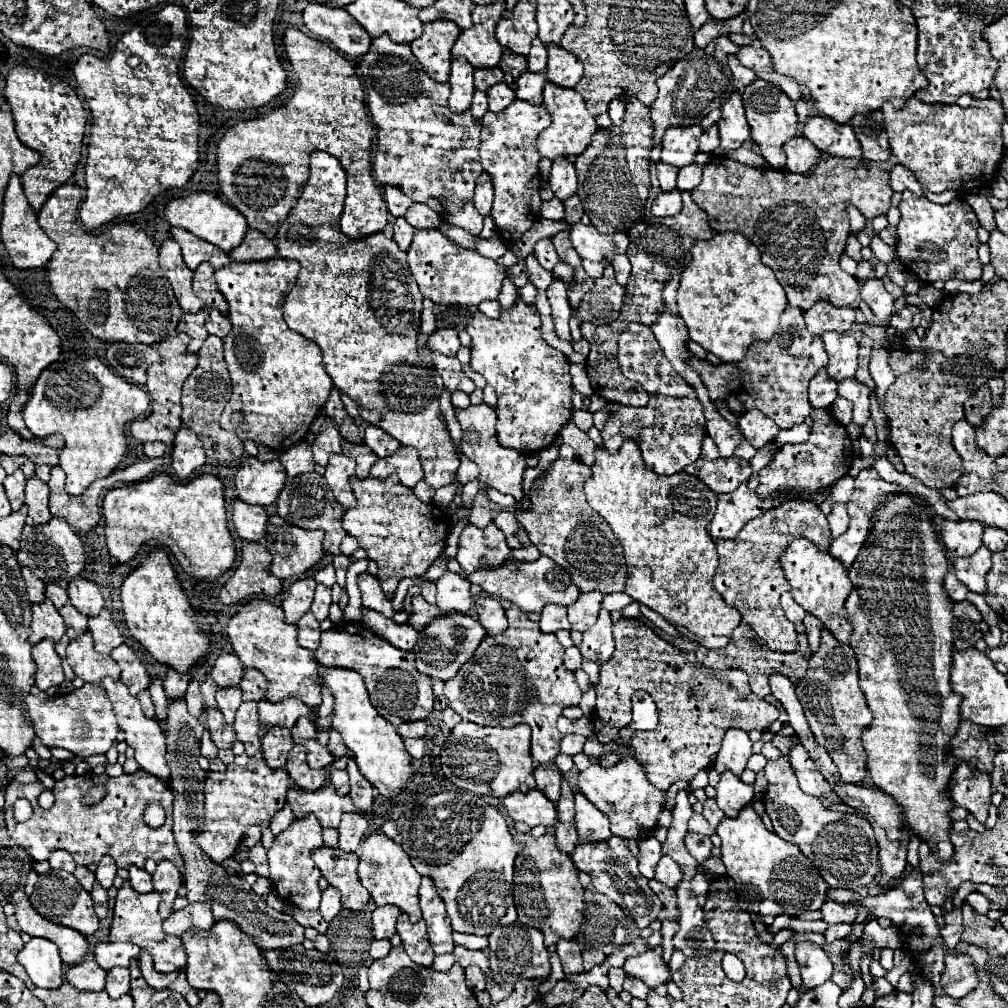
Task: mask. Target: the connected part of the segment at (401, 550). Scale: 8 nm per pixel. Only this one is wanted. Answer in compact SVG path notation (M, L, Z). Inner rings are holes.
M396 474L388 478L368 476L366 480L352 476L350 488L358 504L344 514L342 526L350 536L358 540L358 546L366 550L368 558L378 564L378 580L382 584L382 590L386 598L394 598L394 592L402 578L422 576L442 554L448 536L446 514L434 502L420 502L412 490L400 484Z

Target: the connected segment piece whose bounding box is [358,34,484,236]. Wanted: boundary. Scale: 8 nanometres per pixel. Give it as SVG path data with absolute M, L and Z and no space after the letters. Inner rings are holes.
M380 36L372 42L368 54L360 58L360 76L368 94L368 110L376 126L376 148L374 148L374 176L382 186L396 186L408 198L420 204L428 204L440 218L452 226L460 226L470 234L478 236L482 230L484 218L474 210L474 186L478 176L484 172L478 156L480 146L480 128L476 118L470 112L452 112L448 108L450 86L434 82L414 58L408 44L394 44L390 38Z

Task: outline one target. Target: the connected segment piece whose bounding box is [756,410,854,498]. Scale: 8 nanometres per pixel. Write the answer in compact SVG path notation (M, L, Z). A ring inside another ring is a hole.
M812 410L814 424L812 434L802 444L784 444L776 450L774 460L760 470L760 484L756 488L762 498L766 494L778 494L782 490L798 488L798 490L824 490L826 486L832 486L836 480L848 474L850 462L852 462L852 442L846 434L846 428L832 418L830 410Z

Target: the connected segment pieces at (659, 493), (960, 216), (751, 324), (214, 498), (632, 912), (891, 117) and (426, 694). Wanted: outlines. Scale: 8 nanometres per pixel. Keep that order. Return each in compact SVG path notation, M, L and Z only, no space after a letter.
M624 440L616 454L608 454L604 446L598 446L592 478L586 482L584 492L590 508L610 524L612 532L624 548L624 558L628 564L626 594L662 614L691 641L709 649L726 646L732 638L732 630L740 624L740 614L738 610L726 606L726 602L722 602L722 596L712 586L718 558L716 544L710 538L706 526L712 522L712 516L716 512L718 494L712 492L702 480L686 472L678 472L674 476L658 476L642 462L636 442L630 440Z
M912 192L902 194L902 202L898 206L900 222L898 222L898 244L896 252L904 268L920 278L920 282L936 282L936 280L966 280L974 282L982 276L982 264L978 260L978 218L970 204L962 198L956 198L950 204L934 204L926 196L916 196Z
M718 232L710 240L694 242L690 262L686 264L676 292L678 312L688 326L688 334L706 352L716 354L722 362L738 362L744 358L748 346L756 340L770 340L778 328L780 314L788 306L782 284L774 272L762 264L758 248L740 232Z
M158 474L150 480L110 490L104 496L102 508L108 552L118 560L118 564L134 560L138 550L152 540L176 550L172 554L180 566L198 580L214 580L234 564L236 548L228 530L224 488L222 482L212 474L200 474L184 484L174 482L168 474Z
M614 836L610 842L600 842L598 846L582 846L578 844L576 850L572 852L572 862L576 864L578 870L584 870L592 878L592 886L600 892L612 898L626 916L630 916L638 928L650 926L650 922L656 920L662 904L658 896L650 890L648 880L640 874L638 862L632 856L632 852L626 846L626 840Z
M910 98L910 102L906 102L902 108L894 108L892 104L882 106L884 122L886 122L886 130L888 130L890 150L892 150L892 154L896 156L896 160L898 160L902 166L910 168L910 170L916 174L916 178L918 178L918 182L920 182L922 188L926 188L926 190L930 190L930 192L944 192L944 190L948 190L948 188L954 188L954 190L974 190L974 188L988 188L988 186L994 182L996 172L998 172L998 164L1000 164L1000 160L1002 160L1002 154L1004 154L1002 122L1006 120L1006 116L1004 116L1004 108L1002 108L996 100L992 100L992 98L986 98L986 100L990 100L990 102L988 102L984 108L982 108L982 106L980 106L980 108L976 108L976 106L960 108L958 104L946 104L946 106L942 106L942 104L924 104L924 102L916 100L916 98Z
M336 628L322 632L322 640L316 650L316 662L328 668L356 670L366 682L372 706L394 726L400 726L402 722L424 720L434 710L432 678L426 678L416 670L414 652L394 650L390 642L380 640L374 634L346 634L344 630Z

